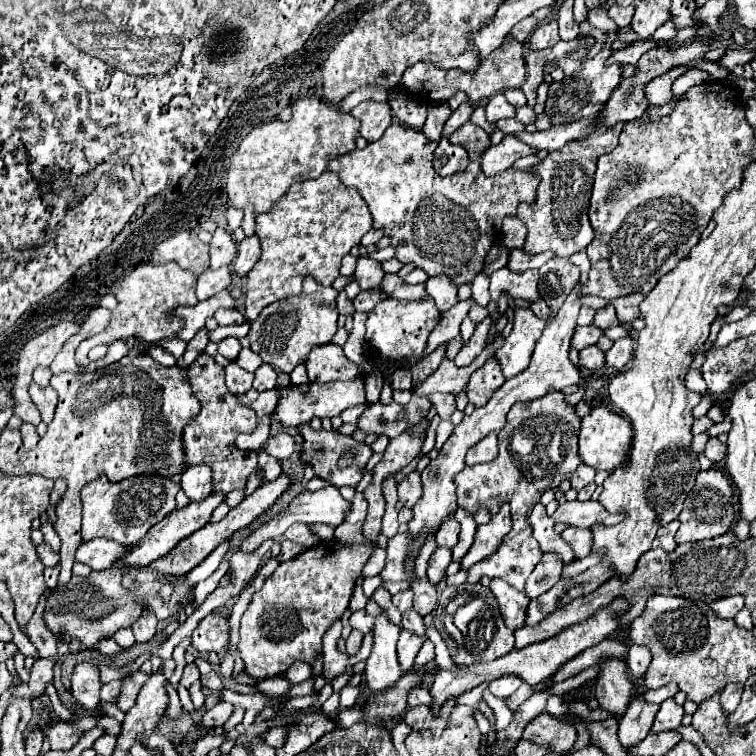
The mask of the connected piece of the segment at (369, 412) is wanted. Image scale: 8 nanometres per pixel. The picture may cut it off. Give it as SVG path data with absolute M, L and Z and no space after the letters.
M416 395L406 405L372 403L360 415L358 427L366 433L374 433L374 435L384 433L388 437L398 437L406 427L422 421L428 415L430 407L432 403L428 399L420 399Z

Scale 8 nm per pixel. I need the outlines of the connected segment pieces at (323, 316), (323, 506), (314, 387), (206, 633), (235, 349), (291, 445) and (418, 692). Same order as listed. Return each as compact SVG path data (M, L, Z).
M304 279L302 293L290 299L290 313L274 313L262 317L262 321L258 319L252 321L247 335L251 349L260 355L264 363L270 363L276 371L292 373L292 369L300 361L308 359L308 351L312 349L312 345L322 345L332 341L338 319L336 295L338 291L334 287L320 287L316 279Z
M328 485L328 487L320 489L320 491L304 491L304 493L300 493L296 499L292 499L292 503L290 503L282 513L274 515L266 525L262 525L262 527L256 529L250 537L246 537L244 543L240 545L240 549L252 551L252 549L256 549L256 547L258 547L262 541L266 541L266 539L280 539L280 537L284 535L284 531L286 531L290 525L294 525L294 523L326 523L326 525L330 525L330 527L338 527L338 525L346 519L346 515L350 513L350 507L352 507L352 503L346 501L346 499L340 495L340 491L338 491L336 487L332 487L332 485Z
M358 375L352 381L332 381L332 383L316 383L316 381L308 381L308 391L302 391L302 387L298 385L288 385L280 389L278 395L278 405L274 409L274 415L280 419L280 423L284 427L300 427L310 423L312 417L336 417L340 415L340 411L352 407L352 405L362 405L366 403L364 397L364 381L362 375Z
M218 609L212 615L204 617L200 625L192 633L192 645L198 651L216 651L224 653L228 645L230 623L228 623L228 609Z
M226 337L226 339L222 339L220 343L218 343L218 353L220 355L224 355L226 359L236 359L238 357L238 353L240 353L240 343L238 343L238 339L236 337Z
M280 431L278 435L272 435L268 441L266 441L266 451L276 457L276 459L286 459L294 453L296 449L296 441L290 433L286 431Z
M412 687L412 691L408 693L408 701L410 701L410 707L416 707L416 705L430 705L430 693L428 689L424 687Z

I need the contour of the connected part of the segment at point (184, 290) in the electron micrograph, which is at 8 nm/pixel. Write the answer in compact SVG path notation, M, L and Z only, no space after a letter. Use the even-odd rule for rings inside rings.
M142 263L142 265L138 265L128 277L122 279L122 283L116 291L118 307L116 307L116 313L112 315L110 327L106 327L102 333L82 341L76 349L76 361L80 365L88 365L88 351L94 345L112 343L116 339L142 337L148 343L156 343L164 337L176 337L176 333L182 325L178 319L174 319L174 321L166 319L166 313L178 305L198 303L198 299L194 295L194 287L196 287L196 275L190 275L178 263L166 263L166 265Z

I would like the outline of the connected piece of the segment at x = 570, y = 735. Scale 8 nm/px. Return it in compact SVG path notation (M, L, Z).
M540 713L524 729L524 739L538 745L548 745L552 747L552 751L558 753L568 753L577 739L577 732L568 721L556 719L548 713Z

